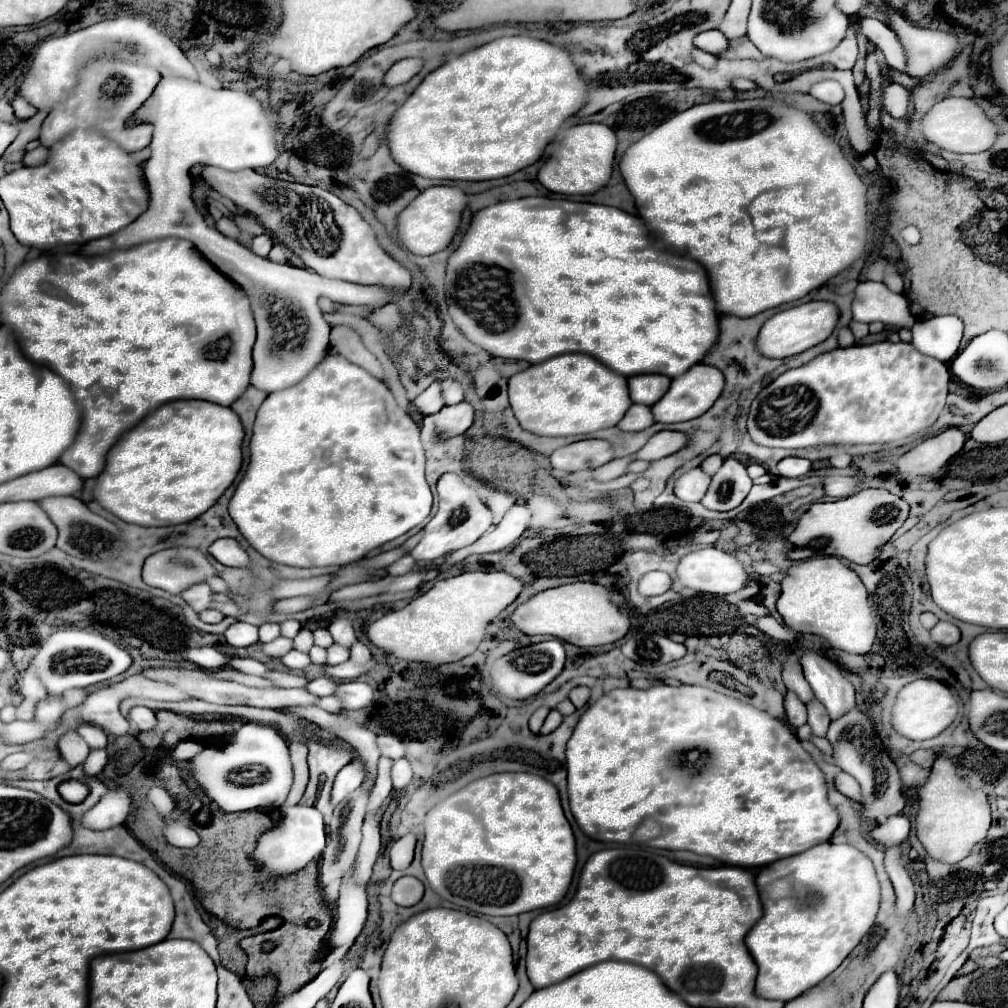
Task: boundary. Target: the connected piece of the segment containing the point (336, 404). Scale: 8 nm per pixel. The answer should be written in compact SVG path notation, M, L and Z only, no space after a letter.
M329 354L323 362L319 362L319 366L315 366L315 370L311 370L311 374L307 374L307 378L303 378L295 386L289 386L287 390L279 390L265 398L265 402L257 410L257 420L253 426L253 438L249 448L251 448L251 462L229 502L229 514L237 524L239 532L245 536L245 540L271 562L299 566L299 568L345 566L349 562L357 562L365 558L371 550L379 548L381 544L409 532L411 528L421 524L431 512L433 496L425 480L425 450L419 440L419 426L411 420L411 416L405 410L401 414L401 408L395 404L395 398L391 396L389 388L381 380L367 374L367 370L363 370L361 366L347 362L341 354Z

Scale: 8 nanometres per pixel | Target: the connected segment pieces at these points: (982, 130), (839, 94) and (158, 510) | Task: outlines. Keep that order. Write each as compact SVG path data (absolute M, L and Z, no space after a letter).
M945 98L937 102L929 114L923 118L923 136L927 142L933 142L939 148L949 152L965 154L965 152L985 152L989 150L997 136L997 124L985 114L985 110L975 102L975 98Z
M821 80L809 88L813 98L843 98L843 88L835 80Z
M175 400L159 406L109 450L107 466L97 478L97 502L125 522L139 526L173 526L191 522L207 512L233 484L243 462L243 426L239 416L225 406L201 400Z

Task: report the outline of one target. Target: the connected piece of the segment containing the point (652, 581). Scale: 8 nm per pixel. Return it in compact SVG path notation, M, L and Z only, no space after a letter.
M655 570L655 572L649 572L641 578L639 582L639 592L643 596L657 596L657 594L663 594L671 588L673 580L667 572L661 572L661 570Z

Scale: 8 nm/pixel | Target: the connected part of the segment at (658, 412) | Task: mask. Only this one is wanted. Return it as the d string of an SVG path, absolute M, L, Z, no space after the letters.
M707 364L691 366L691 370L687 370L679 378L675 378L671 382L671 388L667 390L667 394L655 406L651 406L655 422L671 424L671 422L685 422L685 420L699 418L701 414L705 414L715 404L715 400L723 392L723 386L725 386L725 376L715 366L707 366Z

